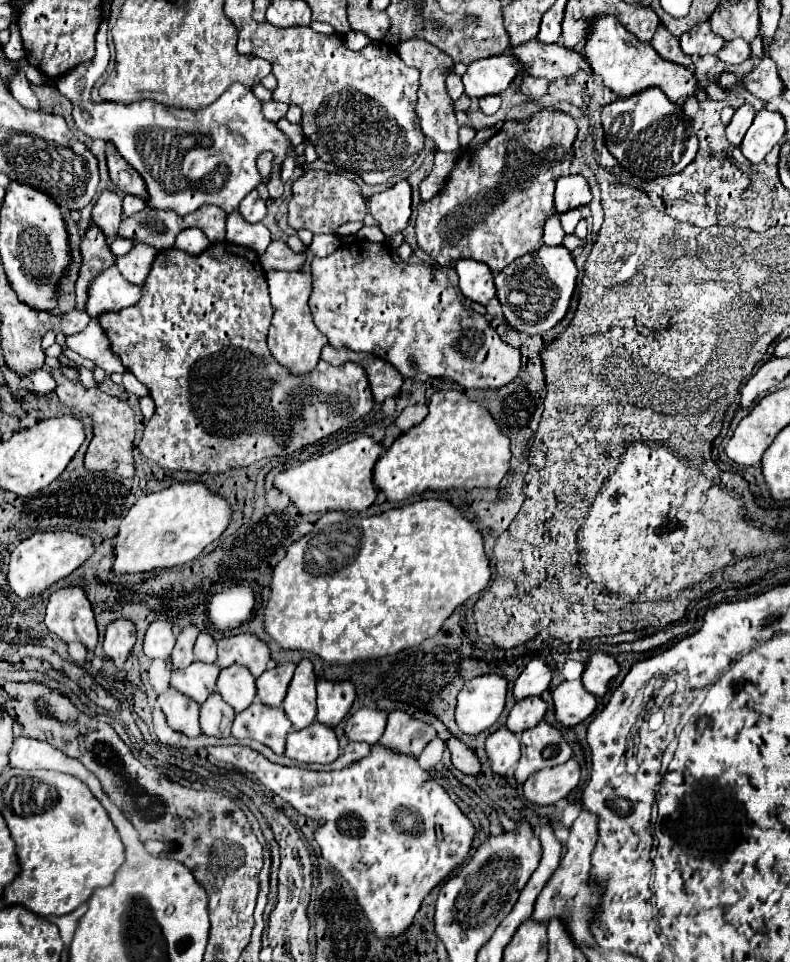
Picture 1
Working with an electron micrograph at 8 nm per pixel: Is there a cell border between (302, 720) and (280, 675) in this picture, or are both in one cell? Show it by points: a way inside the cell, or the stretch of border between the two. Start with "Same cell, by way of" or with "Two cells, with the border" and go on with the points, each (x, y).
Two cells, with the border (282, 707), (283, 700), (285, 699), (285, 696), (287, 695), (289, 689), (289, 684), (293, 679), (296, 670), (296, 665)

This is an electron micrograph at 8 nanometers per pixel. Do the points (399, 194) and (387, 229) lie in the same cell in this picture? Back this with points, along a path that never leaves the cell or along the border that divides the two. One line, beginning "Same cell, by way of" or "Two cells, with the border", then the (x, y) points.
Same cell, by way of (387, 212)

